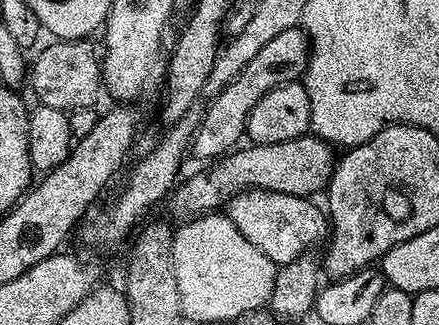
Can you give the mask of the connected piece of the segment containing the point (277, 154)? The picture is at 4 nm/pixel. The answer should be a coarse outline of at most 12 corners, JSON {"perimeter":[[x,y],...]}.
{"perimeter":[[306,135],[250,144],[178,184],[171,202],[205,215],[247,189],[312,198],[328,186],[335,149]]}

